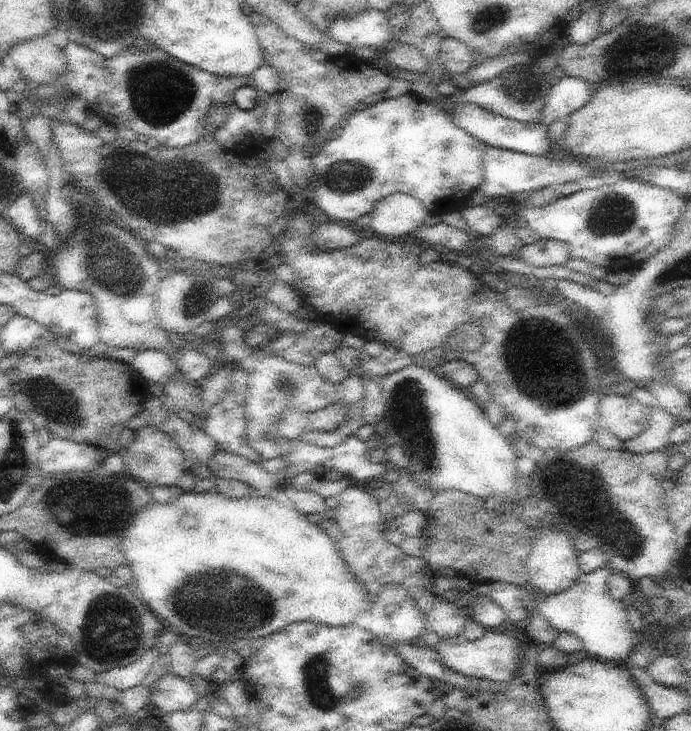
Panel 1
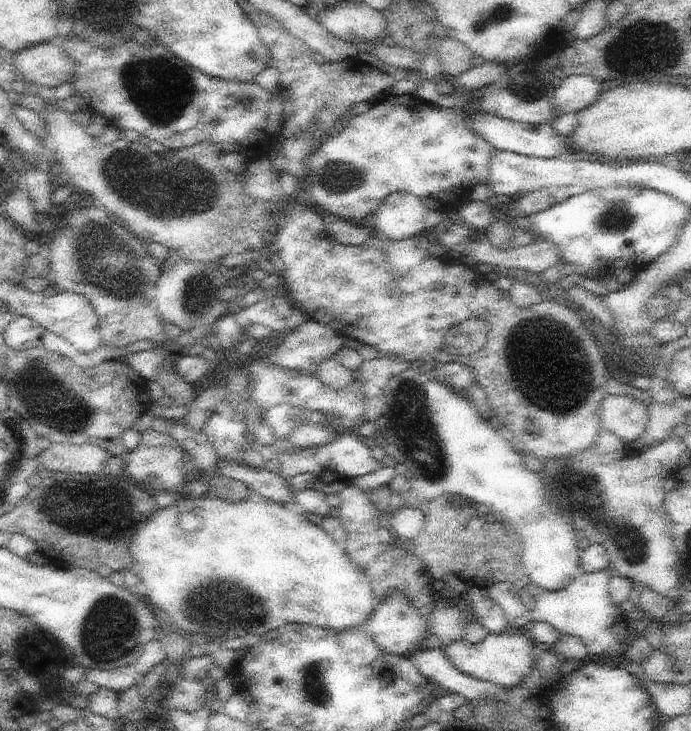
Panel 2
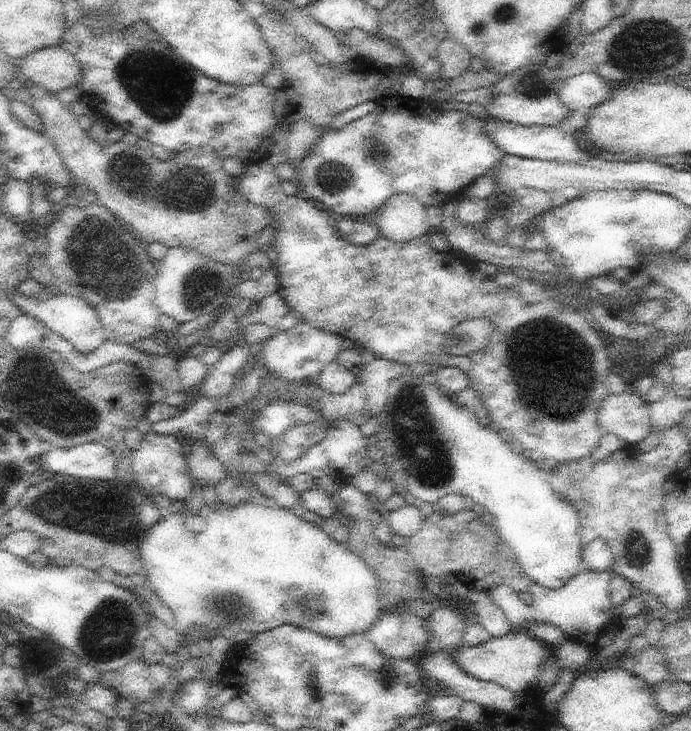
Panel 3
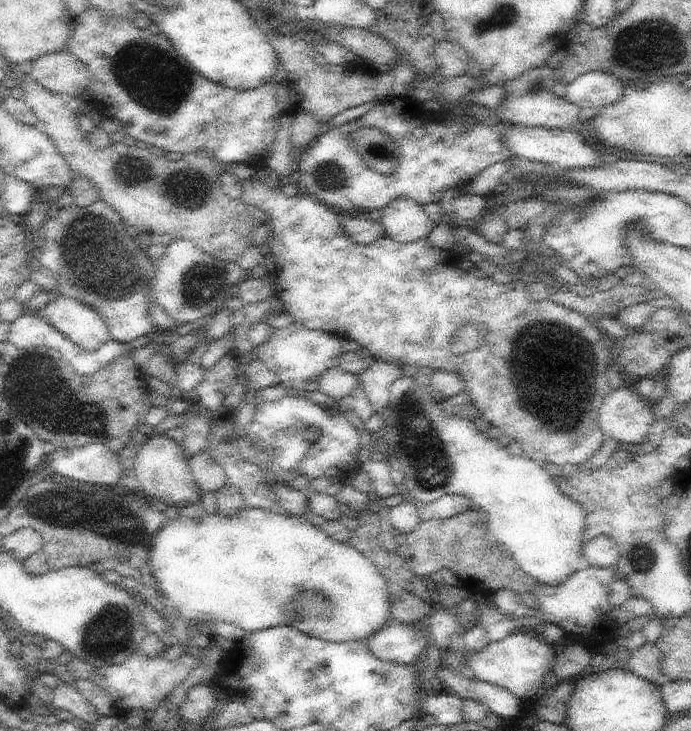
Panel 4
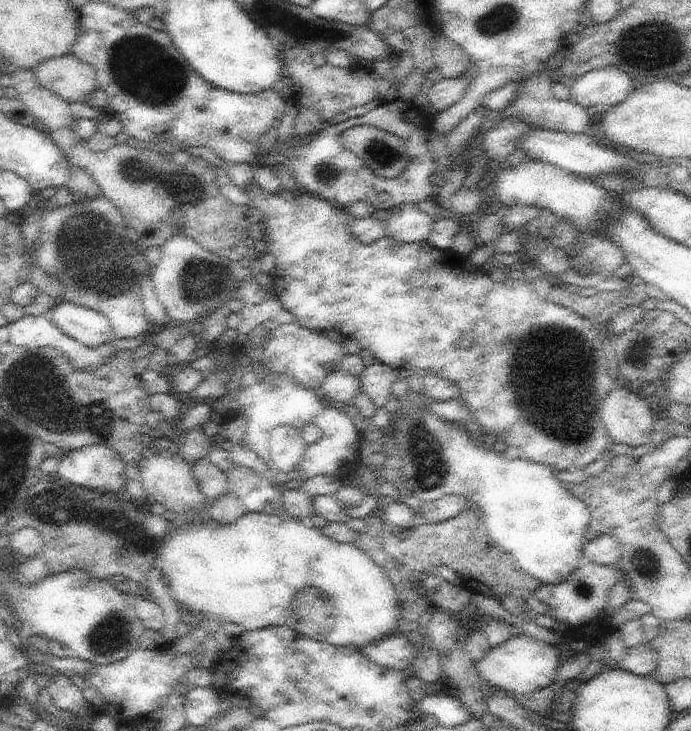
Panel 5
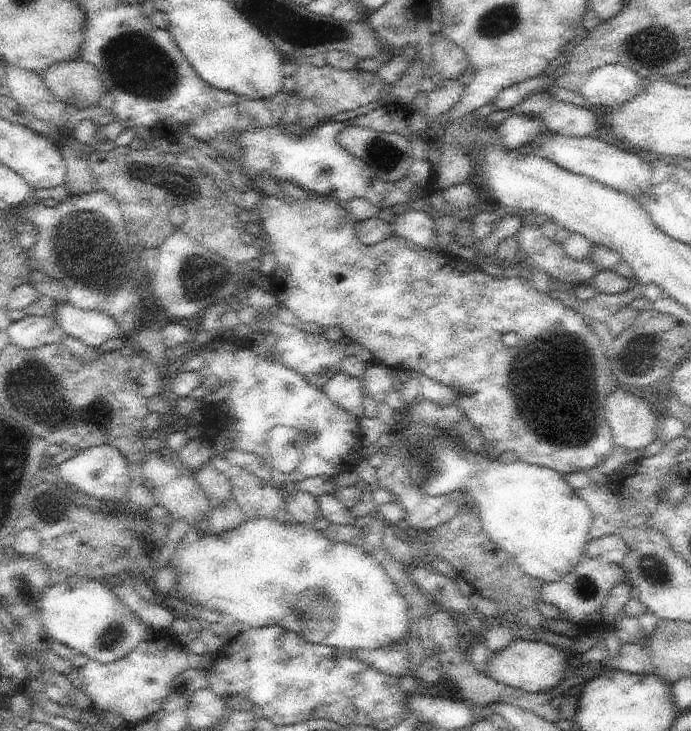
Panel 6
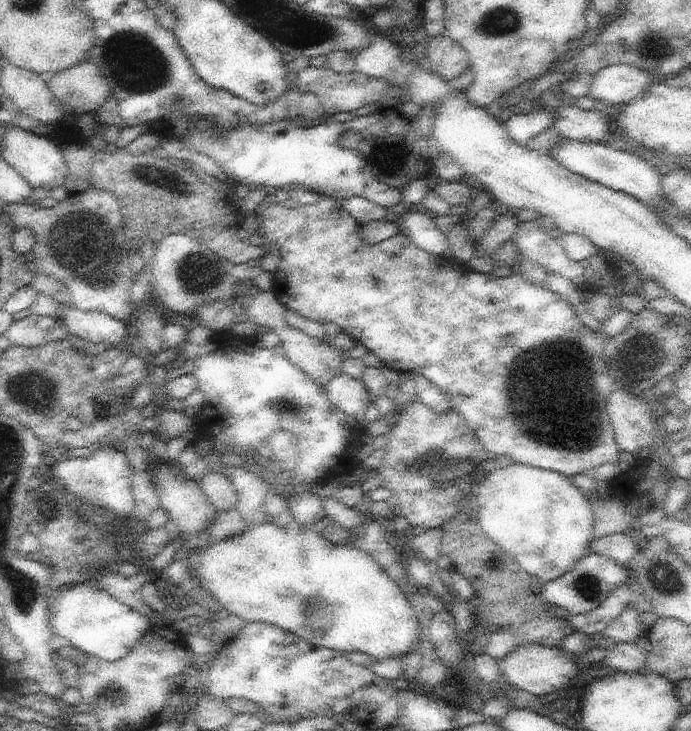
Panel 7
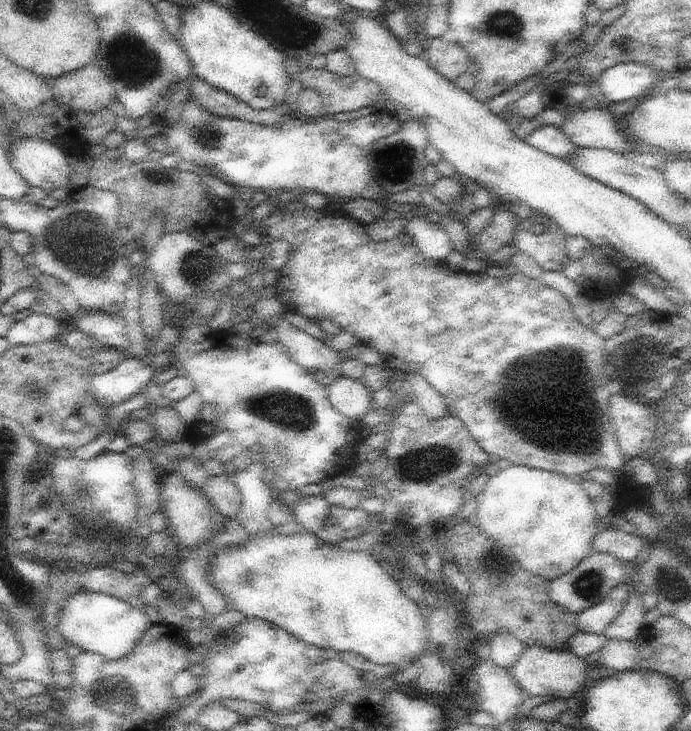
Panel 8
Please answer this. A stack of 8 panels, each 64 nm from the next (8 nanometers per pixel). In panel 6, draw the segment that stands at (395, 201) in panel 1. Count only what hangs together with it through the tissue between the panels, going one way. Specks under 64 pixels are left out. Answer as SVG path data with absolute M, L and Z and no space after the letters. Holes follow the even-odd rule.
M407 210L392 222L394 233L427 250L446 252L437 244L435 215Z

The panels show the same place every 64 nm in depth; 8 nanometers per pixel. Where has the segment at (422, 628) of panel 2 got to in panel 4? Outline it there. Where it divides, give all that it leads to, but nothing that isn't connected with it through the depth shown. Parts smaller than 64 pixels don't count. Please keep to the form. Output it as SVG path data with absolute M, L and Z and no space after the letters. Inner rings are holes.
M394 618L369 641L369 650L382 661L416 665L427 648L427 639L419 628L419 622L404 626Z

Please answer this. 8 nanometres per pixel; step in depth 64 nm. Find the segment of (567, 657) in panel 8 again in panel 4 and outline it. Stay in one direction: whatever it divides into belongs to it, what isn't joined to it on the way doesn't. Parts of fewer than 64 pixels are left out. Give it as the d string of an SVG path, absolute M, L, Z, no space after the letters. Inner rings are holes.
M522 629L501 642L491 642L481 652L469 655L467 664L470 674L477 680L500 686L524 702L533 700L541 690L544 678L554 669L556 660L557 654L552 645L531 630Z

